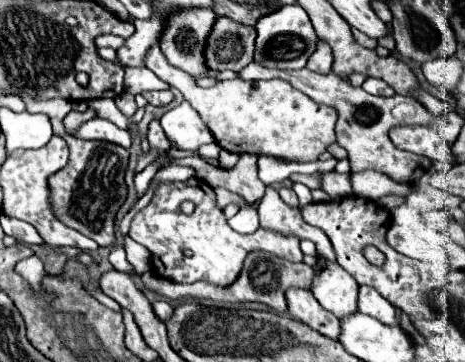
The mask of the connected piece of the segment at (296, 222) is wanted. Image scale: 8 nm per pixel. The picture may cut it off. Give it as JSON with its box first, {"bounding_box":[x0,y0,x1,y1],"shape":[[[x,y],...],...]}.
{"bounding_box":[257,186,335,260],"shape":[[[267,186],[265,198],[261,200],[261,206],[257,206],[257,210],[259,210],[263,228],[269,228],[269,230],[275,230],[281,234],[295,234],[297,238],[309,238],[311,242],[317,244],[319,254],[323,254],[329,260],[335,260],[333,246],[331,246],[329,238],[325,236],[325,232],[317,230],[315,226],[305,224],[299,208],[287,206],[275,188]]]}

